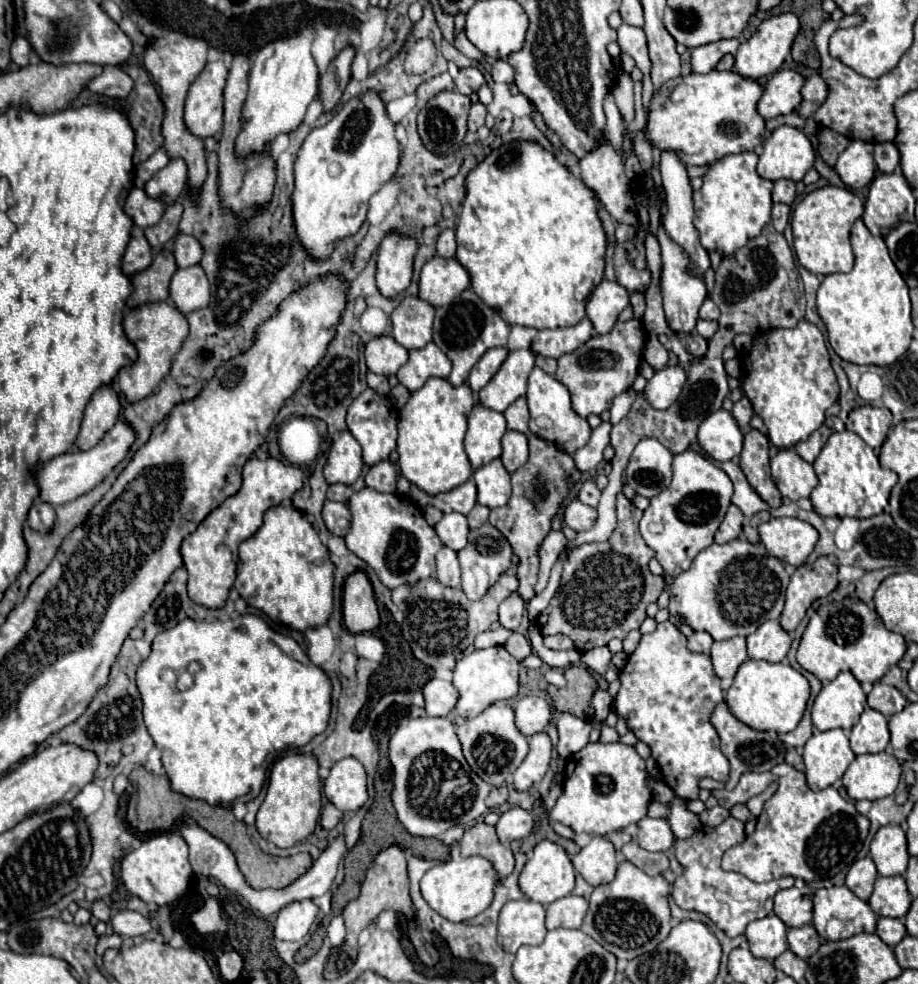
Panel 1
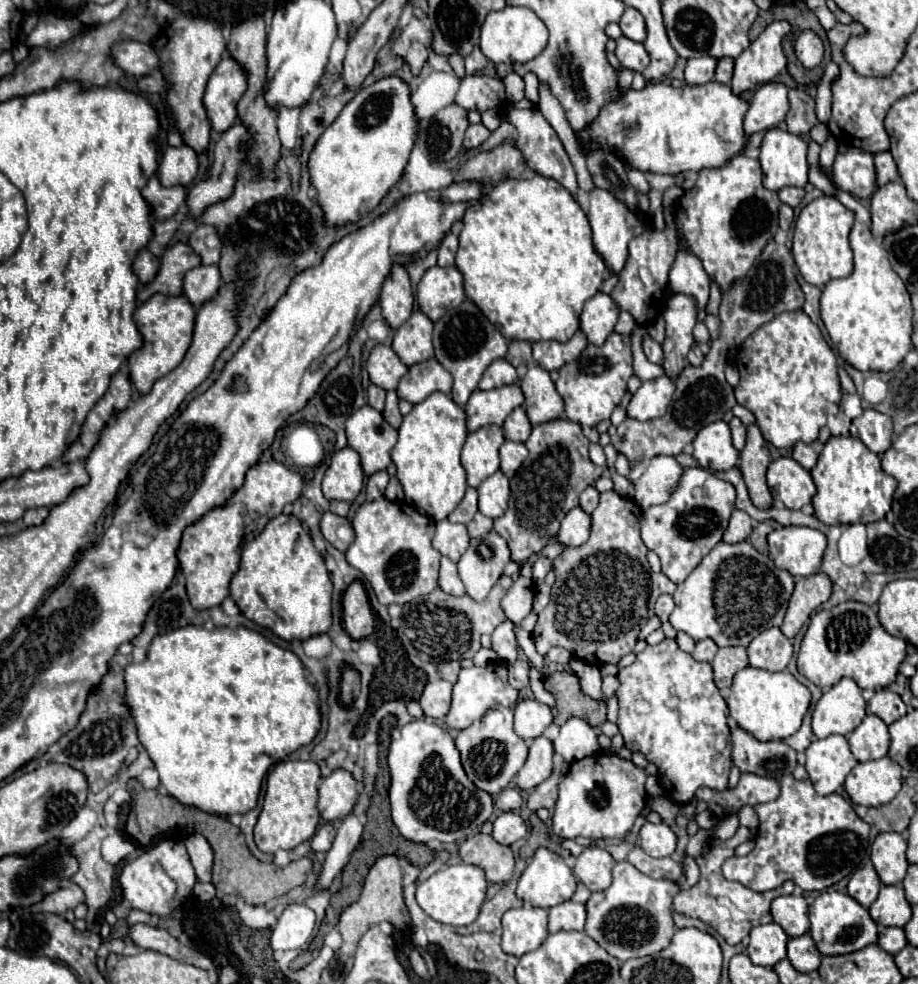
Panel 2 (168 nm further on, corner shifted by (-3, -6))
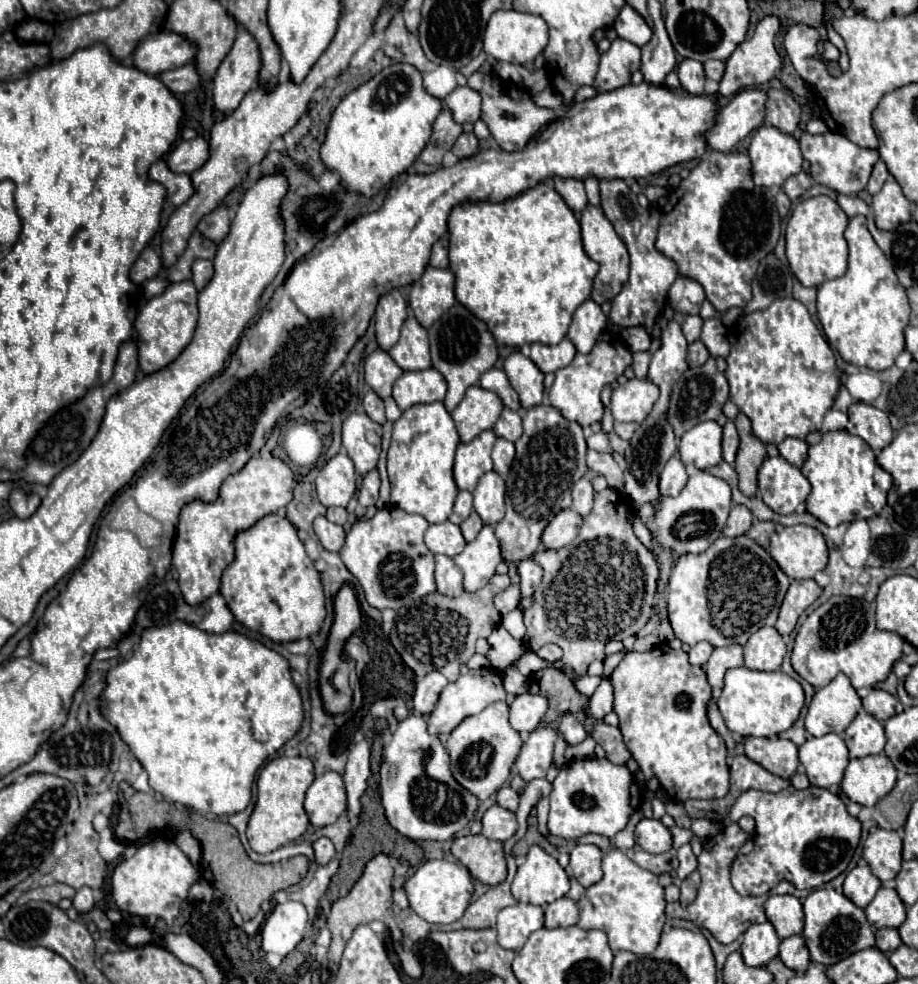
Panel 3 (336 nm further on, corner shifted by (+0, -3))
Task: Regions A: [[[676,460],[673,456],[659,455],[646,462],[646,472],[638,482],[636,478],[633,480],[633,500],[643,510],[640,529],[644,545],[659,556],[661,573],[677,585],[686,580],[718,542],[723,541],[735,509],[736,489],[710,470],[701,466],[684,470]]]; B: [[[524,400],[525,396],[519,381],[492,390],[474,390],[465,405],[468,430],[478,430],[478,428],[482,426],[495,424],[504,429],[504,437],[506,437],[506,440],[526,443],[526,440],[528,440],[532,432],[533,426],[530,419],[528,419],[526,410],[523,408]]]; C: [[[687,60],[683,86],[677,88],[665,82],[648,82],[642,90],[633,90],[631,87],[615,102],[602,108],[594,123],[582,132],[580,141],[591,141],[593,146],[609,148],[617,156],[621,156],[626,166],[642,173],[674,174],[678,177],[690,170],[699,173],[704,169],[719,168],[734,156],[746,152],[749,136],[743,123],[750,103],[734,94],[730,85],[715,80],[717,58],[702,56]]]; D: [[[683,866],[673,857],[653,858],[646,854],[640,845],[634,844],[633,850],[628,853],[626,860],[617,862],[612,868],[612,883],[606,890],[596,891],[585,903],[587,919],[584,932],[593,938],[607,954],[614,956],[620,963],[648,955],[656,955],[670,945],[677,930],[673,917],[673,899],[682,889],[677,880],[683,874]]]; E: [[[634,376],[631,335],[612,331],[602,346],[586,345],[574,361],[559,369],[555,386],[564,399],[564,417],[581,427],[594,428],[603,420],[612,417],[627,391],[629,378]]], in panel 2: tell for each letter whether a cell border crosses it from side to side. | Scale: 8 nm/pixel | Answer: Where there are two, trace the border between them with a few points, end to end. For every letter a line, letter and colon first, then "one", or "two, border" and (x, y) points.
A: two, border (683, 469), (673, 492), (667, 500), (659, 504), (650, 505), (643, 510)
B: two, border (522, 406), (516, 407), (505, 418), (501, 426)
C: two, border (714, 80), (695, 85), (685, 83)
D: two, border (625, 860), (651, 877), (673, 879), (676, 881)
E: one

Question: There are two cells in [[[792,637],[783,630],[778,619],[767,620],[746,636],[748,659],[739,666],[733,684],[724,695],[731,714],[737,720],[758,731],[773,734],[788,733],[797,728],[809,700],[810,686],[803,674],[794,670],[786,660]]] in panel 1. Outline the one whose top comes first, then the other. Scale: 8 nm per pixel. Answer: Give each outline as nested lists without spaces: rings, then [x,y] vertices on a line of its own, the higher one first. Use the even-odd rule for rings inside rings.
[[[778,619],[767,620],[759,628],[746,636],[748,659],[778,663],[786,660],[792,637],[783,630]]]
[[[747,659],[735,674],[733,684],[724,695],[731,714],[758,731],[788,733],[797,728],[809,700],[810,686],[803,674],[794,670],[787,660],[771,663]]]

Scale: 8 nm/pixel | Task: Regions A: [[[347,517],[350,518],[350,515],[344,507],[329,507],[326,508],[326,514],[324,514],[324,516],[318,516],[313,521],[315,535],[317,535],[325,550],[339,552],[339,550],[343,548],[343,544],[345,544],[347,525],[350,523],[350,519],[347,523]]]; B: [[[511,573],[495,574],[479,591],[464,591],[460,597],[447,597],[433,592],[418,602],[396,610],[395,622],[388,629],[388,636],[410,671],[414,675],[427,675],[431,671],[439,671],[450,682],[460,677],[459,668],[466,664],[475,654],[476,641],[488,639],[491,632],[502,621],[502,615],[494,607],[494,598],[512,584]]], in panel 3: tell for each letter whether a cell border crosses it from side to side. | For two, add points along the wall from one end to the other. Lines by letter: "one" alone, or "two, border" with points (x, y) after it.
A: two, border (323, 516), (336, 524), (346, 527)
B: one

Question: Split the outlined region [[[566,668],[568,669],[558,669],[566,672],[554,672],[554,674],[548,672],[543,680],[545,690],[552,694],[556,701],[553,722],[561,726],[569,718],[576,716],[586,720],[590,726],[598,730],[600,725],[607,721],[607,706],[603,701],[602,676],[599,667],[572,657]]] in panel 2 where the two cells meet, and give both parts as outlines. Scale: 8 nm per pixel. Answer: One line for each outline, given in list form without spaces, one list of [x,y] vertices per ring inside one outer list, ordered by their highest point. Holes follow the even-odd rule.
[[[572,657],[566,668],[571,671],[578,679],[582,690],[596,701],[603,701],[603,692],[601,687],[602,676],[600,669],[594,664],[588,664]]]
[[[558,669],[565,670],[566,672],[554,672],[551,674],[551,671],[546,674],[545,679],[543,680],[545,690],[547,690],[552,696],[554,696],[556,701],[556,710],[554,712],[553,722],[555,722],[558,726],[561,724],[565,724],[565,722],[569,718],[573,718],[576,716],[577,718],[582,718],[582,720],[586,720],[590,726],[594,727],[596,730],[600,727],[603,722],[607,721],[607,706],[605,701],[596,701],[593,698],[590,698],[585,692],[582,690],[580,686],[580,679],[578,679],[573,673],[571,673],[568,669]]]

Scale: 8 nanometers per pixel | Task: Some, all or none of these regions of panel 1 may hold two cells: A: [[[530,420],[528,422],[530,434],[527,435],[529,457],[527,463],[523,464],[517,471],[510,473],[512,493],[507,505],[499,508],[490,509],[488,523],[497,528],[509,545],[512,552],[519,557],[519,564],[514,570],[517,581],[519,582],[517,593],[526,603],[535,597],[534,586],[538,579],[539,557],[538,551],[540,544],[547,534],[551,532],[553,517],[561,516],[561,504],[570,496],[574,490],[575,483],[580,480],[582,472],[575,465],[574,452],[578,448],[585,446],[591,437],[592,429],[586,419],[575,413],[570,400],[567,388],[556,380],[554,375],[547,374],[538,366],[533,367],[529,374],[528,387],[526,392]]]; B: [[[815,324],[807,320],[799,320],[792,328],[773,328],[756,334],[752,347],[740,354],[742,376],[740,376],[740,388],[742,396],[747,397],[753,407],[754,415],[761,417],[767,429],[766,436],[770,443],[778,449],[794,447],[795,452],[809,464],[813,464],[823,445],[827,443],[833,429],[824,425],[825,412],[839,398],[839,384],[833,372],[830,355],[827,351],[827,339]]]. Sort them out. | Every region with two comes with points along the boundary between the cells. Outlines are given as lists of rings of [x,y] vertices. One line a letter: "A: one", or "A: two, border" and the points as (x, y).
A: two, border (530, 433), (535, 433), (544, 439), (548, 439), (573, 455)
B: two, border (823, 425), (815, 429), (805, 439), (799, 441), (794, 447)

